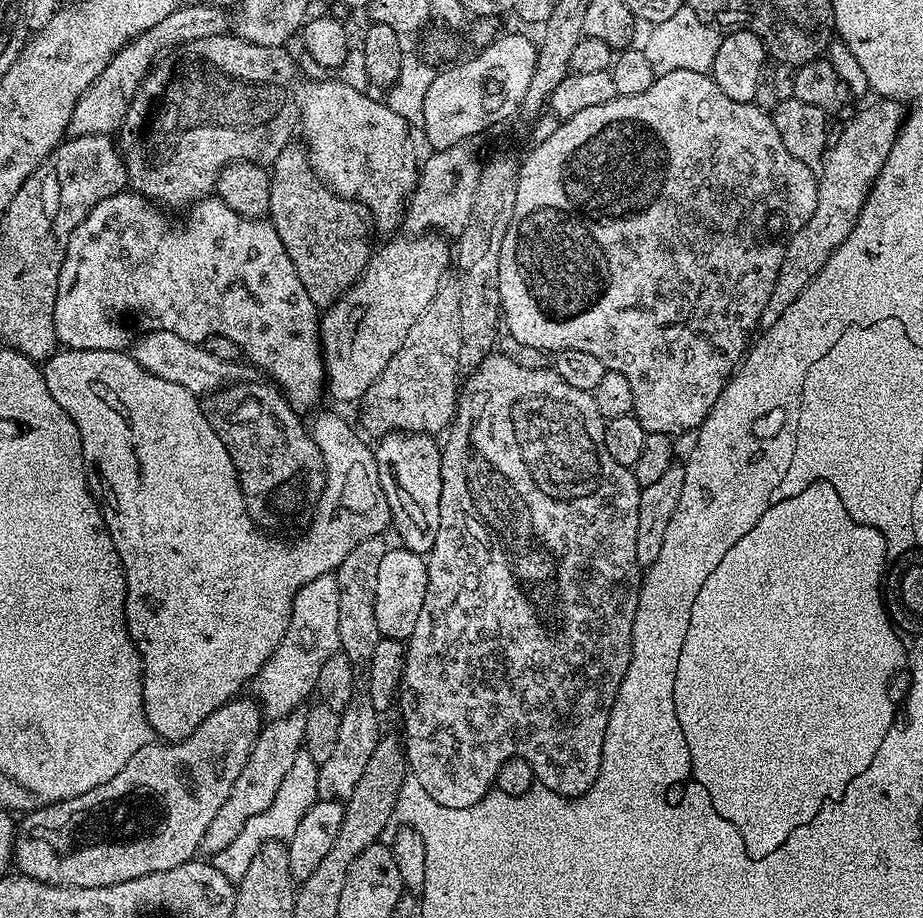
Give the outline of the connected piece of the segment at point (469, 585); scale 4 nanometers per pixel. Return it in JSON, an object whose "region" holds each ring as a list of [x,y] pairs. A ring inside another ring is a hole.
{"region":[[[499,350],[489,354],[478,365],[475,372],[467,373],[466,379],[459,389],[456,401],[456,417],[452,420],[446,435],[443,437],[445,440],[442,440],[442,451],[440,453],[442,458],[442,502],[440,503],[440,517],[438,518],[438,538],[434,538],[434,546],[426,556],[428,562],[428,589],[426,590],[426,598],[422,602],[422,611],[418,614],[418,622],[414,622],[414,634],[410,634],[406,641],[404,676],[400,680],[400,691],[398,693],[398,708],[400,704],[400,716],[404,719],[402,743],[411,775],[416,775],[416,780],[420,783],[421,790],[424,791],[423,795],[442,806],[447,808],[469,808],[474,806],[474,802],[481,800],[487,792],[493,791],[498,770],[510,758],[515,756],[521,756],[524,760],[530,762],[533,777],[543,787],[554,790],[563,796],[580,796],[586,790],[590,790],[590,786],[594,786],[594,782],[598,778],[602,766],[604,739],[606,738],[606,726],[610,718],[610,710],[612,709],[612,703],[616,701],[618,690],[626,678],[626,670],[630,666],[634,614],[638,610],[638,598],[640,597],[640,585],[642,583],[642,569],[636,563],[638,506],[640,505],[641,487],[639,482],[636,481],[636,476],[632,470],[626,466],[618,466],[618,462],[614,462],[614,458],[610,458],[610,453],[606,451],[605,423],[604,416],[598,414],[598,406],[594,406],[594,398],[591,392],[577,390],[575,386],[562,382],[562,378],[555,370],[518,366],[518,362],[514,362]]]}

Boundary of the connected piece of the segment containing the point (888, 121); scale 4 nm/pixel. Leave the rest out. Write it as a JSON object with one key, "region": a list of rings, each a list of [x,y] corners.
{"region":[[[891,98],[873,99],[873,104],[865,108],[857,107],[852,115],[843,121],[844,129],[840,137],[831,141],[828,154],[824,158],[824,166],[819,169],[818,206],[814,206],[814,214],[810,214],[810,222],[799,225],[796,232],[786,240],[782,266],[778,270],[778,282],[774,282],[774,290],[770,290],[770,302],[766,310],[762,310],[762,318],[758,325],[761,333],[770,330],[782,313],[810,286],[810,282],[826,266],[826,262],[846,238],[860,217],[862,206],[868,200],[868,192],[872,183],[878,178],[882,166],[886,166],[886,158],[890,158],[890,150],[898,138],[900,129],[904,127],[906,108],[899,100]]]}

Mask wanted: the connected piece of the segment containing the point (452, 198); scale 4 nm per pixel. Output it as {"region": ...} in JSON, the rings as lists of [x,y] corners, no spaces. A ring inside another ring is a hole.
{"region":[[[465,142],[455,144],[449,148],[437,148],[429,151],[428,157],[423,157],[418,168],[416,177],[416,188],[408,197],[408,203],[402,213],[403,227],[409,228],[412,234],[428,234],[435,230],[440,234],[459,234],[466,226],[466,222],[472,218],[472,207],[474,206],[474,194],[478,194],[478,178],[482,167],[482,159],[476,153],[475,143]]]}

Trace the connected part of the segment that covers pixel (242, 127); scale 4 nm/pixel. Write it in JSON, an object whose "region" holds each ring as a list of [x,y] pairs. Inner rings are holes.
{"region":[[[225,34],[214,38],[198,38],[187,49],[188,56],[169,54],[157,60],[155,69],[144,77],[138,94],[134,94],[134,98],[130,102],[130,110],[124,119],[124,125],[121,126],[118,133],[118,147],[128,171],[128,184],[131,191],[140,193],[165,209],[181,208],[184,210],[195,204],[196,201],[213,195],[216,183],[220,181],[220,172],[226,165],[239,160],[251,160],[257,164],[271,166],[278,158],[278,154],[282,154],[284,147],[293,143],[292,131],[294,133],[297,131],[300,122],[301,101],[298,99],[298,92],[296,96],[296,87],[299,86],[300,80],[296,77],[296,60],[287,52],[288,50],[284,46],[278,48],[258,46],[254,42],[242,39],[241,36]]]}

